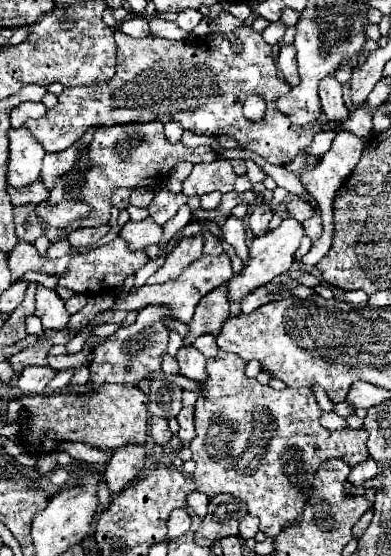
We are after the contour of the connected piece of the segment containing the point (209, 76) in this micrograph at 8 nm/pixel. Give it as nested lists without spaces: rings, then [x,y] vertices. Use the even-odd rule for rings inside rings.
[[[241,25],[235,29],[235,37],[241,39],[243,51],[237,55],[231,51],[231,43],[227,37],[221,35],[207,35],[195,41],[169,41],[163,37],[141,37],[133,39],[125,35],[123,31],[115,31],[115,41],[117,41],[117,73],[111,79],[111,83],[105,85],[95,85],[95,87],[71,87],[63,89],[59,95],[59,103],[47,111],[45,117],[41,119],[27,119],[27,127],[31,135],[41,143],[41,147],[47,153],[57,153],[67,147],[71,147],[75,141],[79,141],[85,131],[91,127],[111,127],[111,125],[121,125],[121,123],[147,123],[147,121],[179,121],[185,131],[201,133],[201,135],[227,135],[233,137],[241,149],[255,151],[261,155],[265,161],[273,165],[287,165],[293,161],[293,157],[305,149],[315,133],[323,129],[321,123],[309,123],[309,125],[293,125],[283,113],[275,109],[275,99],[279,95],[285,95],[291,91],[291,85],[287,85],[275,67],[271,45],[265,43],[261,33],[253,31],[251,25]],[[249,95],[259,95],[267,103],[267,113],[261,121],[253,123],[243,115],[243,103],[245,97]]]

